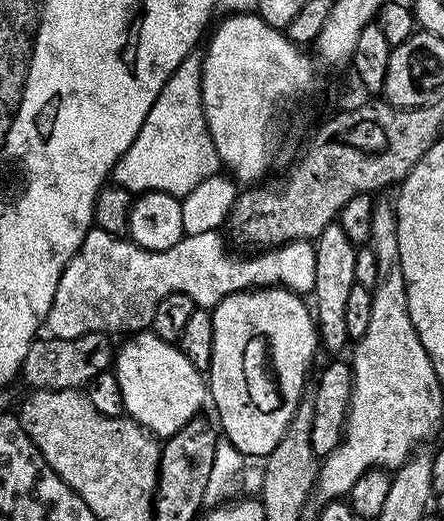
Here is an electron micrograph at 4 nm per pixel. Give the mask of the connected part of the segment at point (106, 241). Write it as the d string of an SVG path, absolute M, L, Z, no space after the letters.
M95 226L89 228L82 246L70 258L64 268L62 278L58 282L58 290L54 290L54 302L48 311L46 332L49 337L57 340L66 338L82 338L82 334L103 332L124 332L135 334L149 327L154 318L154 310L158 310L158 302L166 298L166 294L186 294L194 298L197 308L213 309L221 304L226 297L235 292L246 292L257 288L283 286L297 294L311 294L316 285L314 274L314 258L316 245L311 240L292 240L281 244L278 248L257 251L256 256L235 256L224 245L219 231L184 235L177 244L170 246L165 252L151 252L133 244L124 236L106 234L106 230Z

